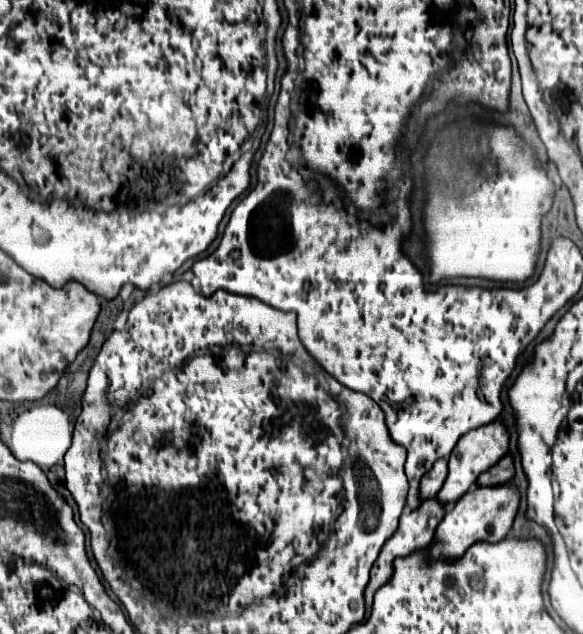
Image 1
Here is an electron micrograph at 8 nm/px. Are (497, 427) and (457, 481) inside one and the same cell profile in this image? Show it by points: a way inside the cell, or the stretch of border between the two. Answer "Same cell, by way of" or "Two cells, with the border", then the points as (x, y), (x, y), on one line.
Same cell, by way of (467, 454)

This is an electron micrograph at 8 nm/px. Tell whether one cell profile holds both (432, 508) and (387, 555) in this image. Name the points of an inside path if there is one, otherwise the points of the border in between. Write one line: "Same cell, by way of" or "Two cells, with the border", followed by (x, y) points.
Same cell, by way of (422, 519), (419, 527), (409, 533), (404, 542), (386, 551)

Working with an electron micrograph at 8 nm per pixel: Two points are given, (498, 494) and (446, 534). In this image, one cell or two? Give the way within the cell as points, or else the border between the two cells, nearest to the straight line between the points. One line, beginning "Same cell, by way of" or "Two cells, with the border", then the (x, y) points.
Same cell, by way of (472, 522)

